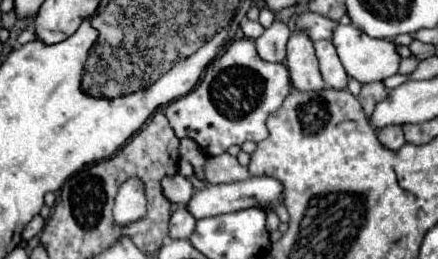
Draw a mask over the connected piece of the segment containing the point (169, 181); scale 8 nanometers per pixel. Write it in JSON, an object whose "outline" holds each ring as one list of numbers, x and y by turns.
{"outline":[[176,174,176,176,164,176,164,180,160,182,162,184,162,192,164,192,164,198,172,204,186,204,190,198,192,198,192,184,188,178]]}

